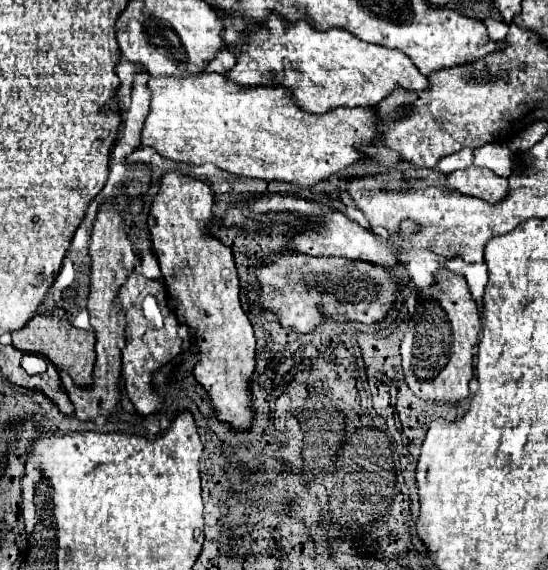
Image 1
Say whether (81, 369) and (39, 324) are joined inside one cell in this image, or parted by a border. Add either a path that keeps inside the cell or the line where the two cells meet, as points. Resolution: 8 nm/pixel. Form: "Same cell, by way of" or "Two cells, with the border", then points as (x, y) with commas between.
Same cell, by way of (63, 344)

